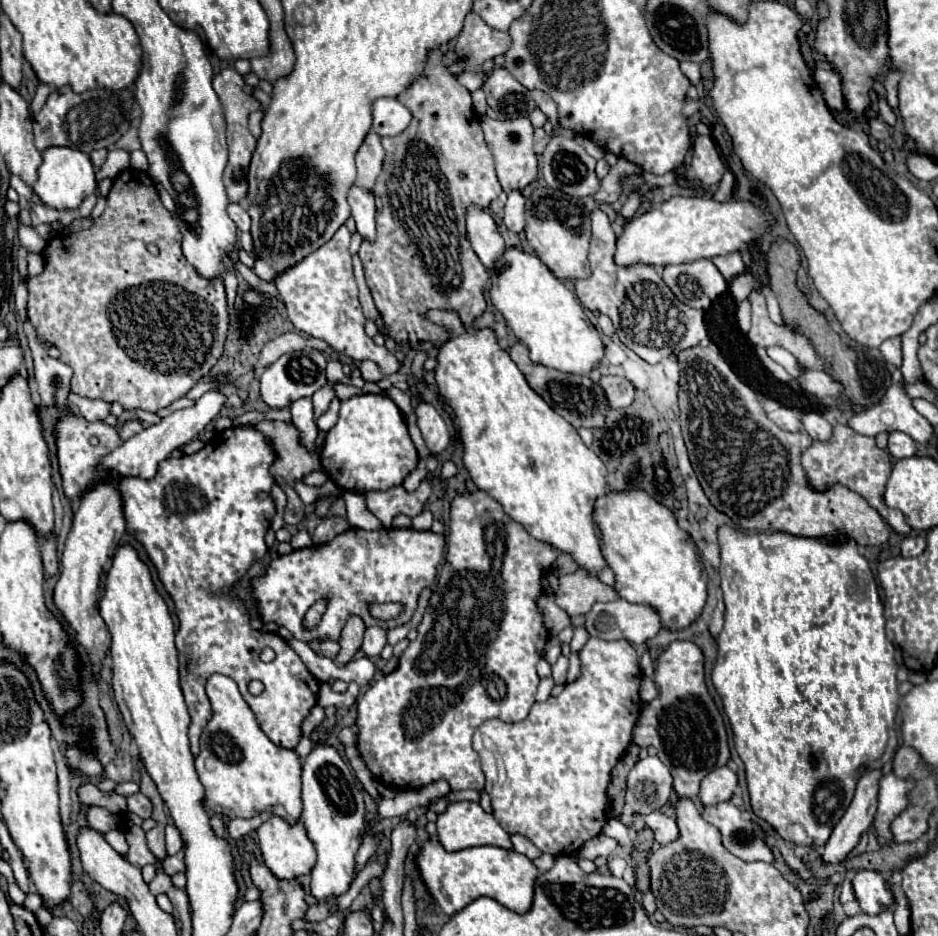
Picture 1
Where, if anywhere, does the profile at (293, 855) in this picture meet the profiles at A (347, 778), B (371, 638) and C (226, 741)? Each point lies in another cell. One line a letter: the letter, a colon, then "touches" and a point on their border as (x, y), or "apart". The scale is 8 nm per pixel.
A: touches (312, 843)
B: apart
C: touches (286, 819)

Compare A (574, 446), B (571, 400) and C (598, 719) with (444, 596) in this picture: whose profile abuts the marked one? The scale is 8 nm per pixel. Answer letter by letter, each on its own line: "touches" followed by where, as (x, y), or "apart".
A: touches (518, 521)
B: apart
C: touches (482, 723)

